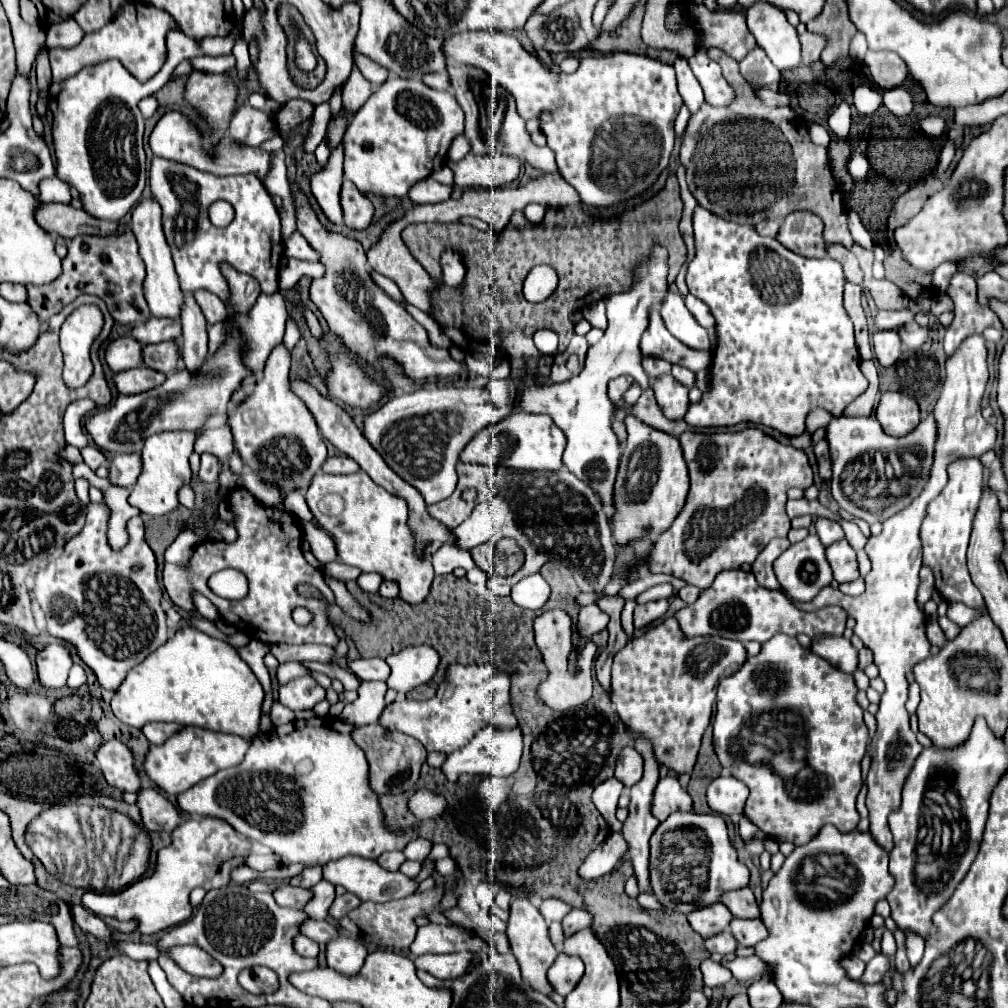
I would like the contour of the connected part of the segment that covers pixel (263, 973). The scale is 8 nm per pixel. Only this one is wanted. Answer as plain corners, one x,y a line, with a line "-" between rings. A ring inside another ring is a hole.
264,966
244,968
244,972
240,972
238,980
240,980
240,986
252,994
272,994
278,988
276,972
272,972
270,968
264,968

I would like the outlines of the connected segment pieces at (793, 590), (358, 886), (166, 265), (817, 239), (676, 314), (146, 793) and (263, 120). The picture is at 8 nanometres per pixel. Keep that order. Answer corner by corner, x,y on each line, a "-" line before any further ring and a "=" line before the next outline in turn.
810,534
802,542
790,546
786,552
782,552
774,562
776,578
788,598
794,598
798,602
810,602
822,588
830,586
832,582
832,570
826,560
826,548
822,546
820,538
816,534
=
344,856
340,860
328,862
328,864
322,866
322,872
324,872
324,880
344,886
348,892
356,894
362,902
364,900
390,902
390,900
396,900
396,898
406,898
406,896
410,896
418,890
416,880
404,876
402,872
384,870
376,860
368,860
368,858
360,858
360,856
=
144,198
138,202
138,206
132,212
132,232
140,246
140,256
146,264
146,280
144,280
144,292
150,306
152,316
160,318
180,318
180,306
182,306
182,290
180,282
174,270
170,246
166,244
164,230
162,230
162,208
154,198
=
802,210
786,216
776,238
780,244
784,244
786,248
800,256
822,258
822,254
824,256
828,254
822,230
824,230
822,220
816,214
=
670,292
664,298
664,304
660,306
660,314
670,334
678,338
682,344
696,348
696,350
710,350
708,332
690,314
690,310
684,304
682,294
=
144,788
138,794
138,808
144,818
146,830
166,830
172,832
180,824
180,810
156,788
=
244,104
236,110
236,114
230,122
230,128
228,128
228,136
236,144
260,146
262,142
278,136
278,128
276,128
274,118

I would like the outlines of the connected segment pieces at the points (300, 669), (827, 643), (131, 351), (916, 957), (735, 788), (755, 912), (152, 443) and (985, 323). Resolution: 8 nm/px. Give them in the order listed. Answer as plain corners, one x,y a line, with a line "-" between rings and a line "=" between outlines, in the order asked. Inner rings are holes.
286,662
286,664
280,664
278,666
278,682
280,684
286,684
298,676
310,676
312,670
308,670
304,664
300,662
=
830,636
830,638
822,638
822,640
814,640
812,652
818,654
820,658
828,660
840,672
852,674
858,666
858,652
850,644
850,640
846,640
844,636
840,636
840,638
=
124,336
114,340
106,350
106,362
112,372
124,372
142,364
142,344
132,338
=
904,932
906,936
906,954
910,958
910,964
916,966
924,954
924,938
916,936
914,932
=
722,774
708,786
708,806
722,816
734,816
744,812
748,788
732,774
=
750,888
726,892
722,896
722,904
726,904
736,918
760,918
760,906
=
160,432
148,436
146,446
142,450
144,468
130,494
132,506
136,506
138,510
150,516
164,516
178,506
178,496
176,496
178,488
188,484
192,478
188,458
192,454
194,440
196,440
196,432
=
956,272
946,288
946,294
952,298
956,314
944,336
944,350
948,352
948,356
954,354
962,340
972,332
983,332
990,326
1002,330
1003,325
998,316
978,302
978,288
974,278

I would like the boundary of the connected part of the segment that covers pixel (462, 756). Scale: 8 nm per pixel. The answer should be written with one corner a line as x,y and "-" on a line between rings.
486,726
480,732
476,732
476,736
472,736
472,740
464,748
452,752
448,756
448,760
444,762
442,770
444,770
448,780
458,780
460,774
510,776
518,770
520,756
522,756
522,730
520,728
498,730
494,726

